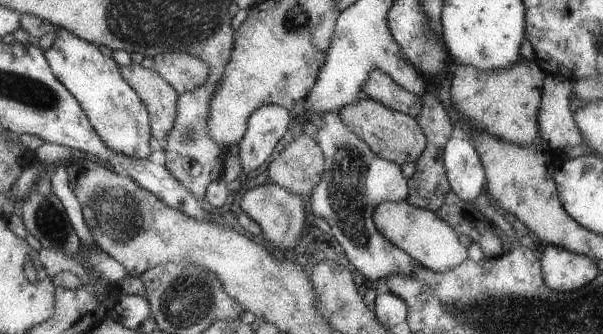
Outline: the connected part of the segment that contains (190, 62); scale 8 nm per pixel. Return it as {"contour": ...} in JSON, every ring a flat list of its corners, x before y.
{"contour":[[168,52,154,56,153,69,180,93,191,92,206,81,210,68,198,56,188,52]]}

